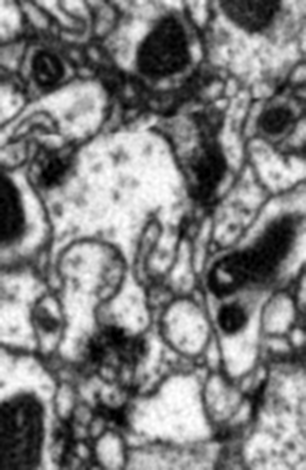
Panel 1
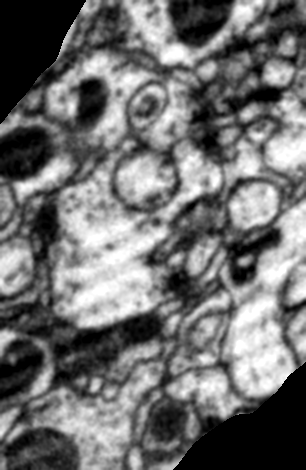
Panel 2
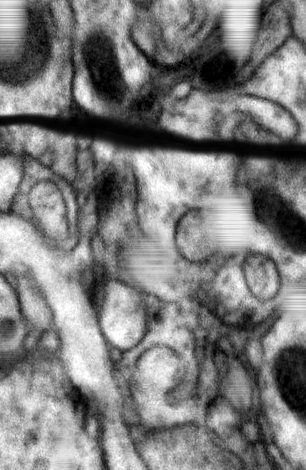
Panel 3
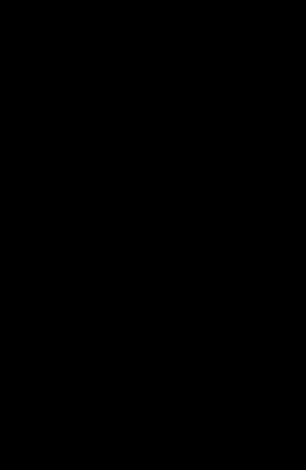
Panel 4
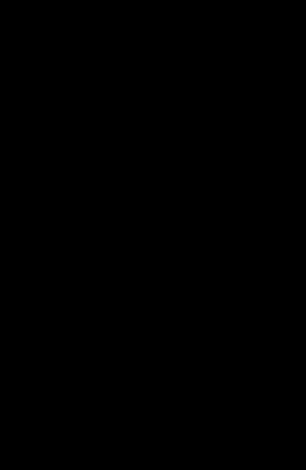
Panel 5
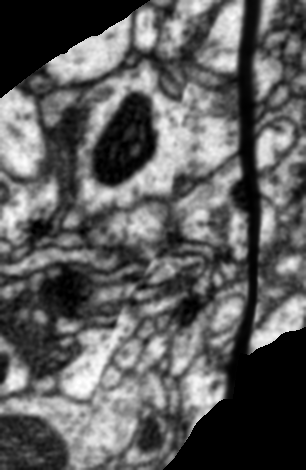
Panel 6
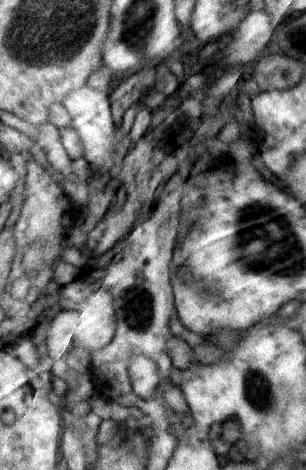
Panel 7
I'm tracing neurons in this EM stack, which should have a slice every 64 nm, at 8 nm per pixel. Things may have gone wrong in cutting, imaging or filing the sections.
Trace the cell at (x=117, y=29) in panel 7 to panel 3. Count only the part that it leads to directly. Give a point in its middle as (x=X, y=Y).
(x=112, y=71)

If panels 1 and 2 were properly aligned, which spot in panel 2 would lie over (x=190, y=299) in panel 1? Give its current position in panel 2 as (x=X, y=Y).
(x=235, y=225)

